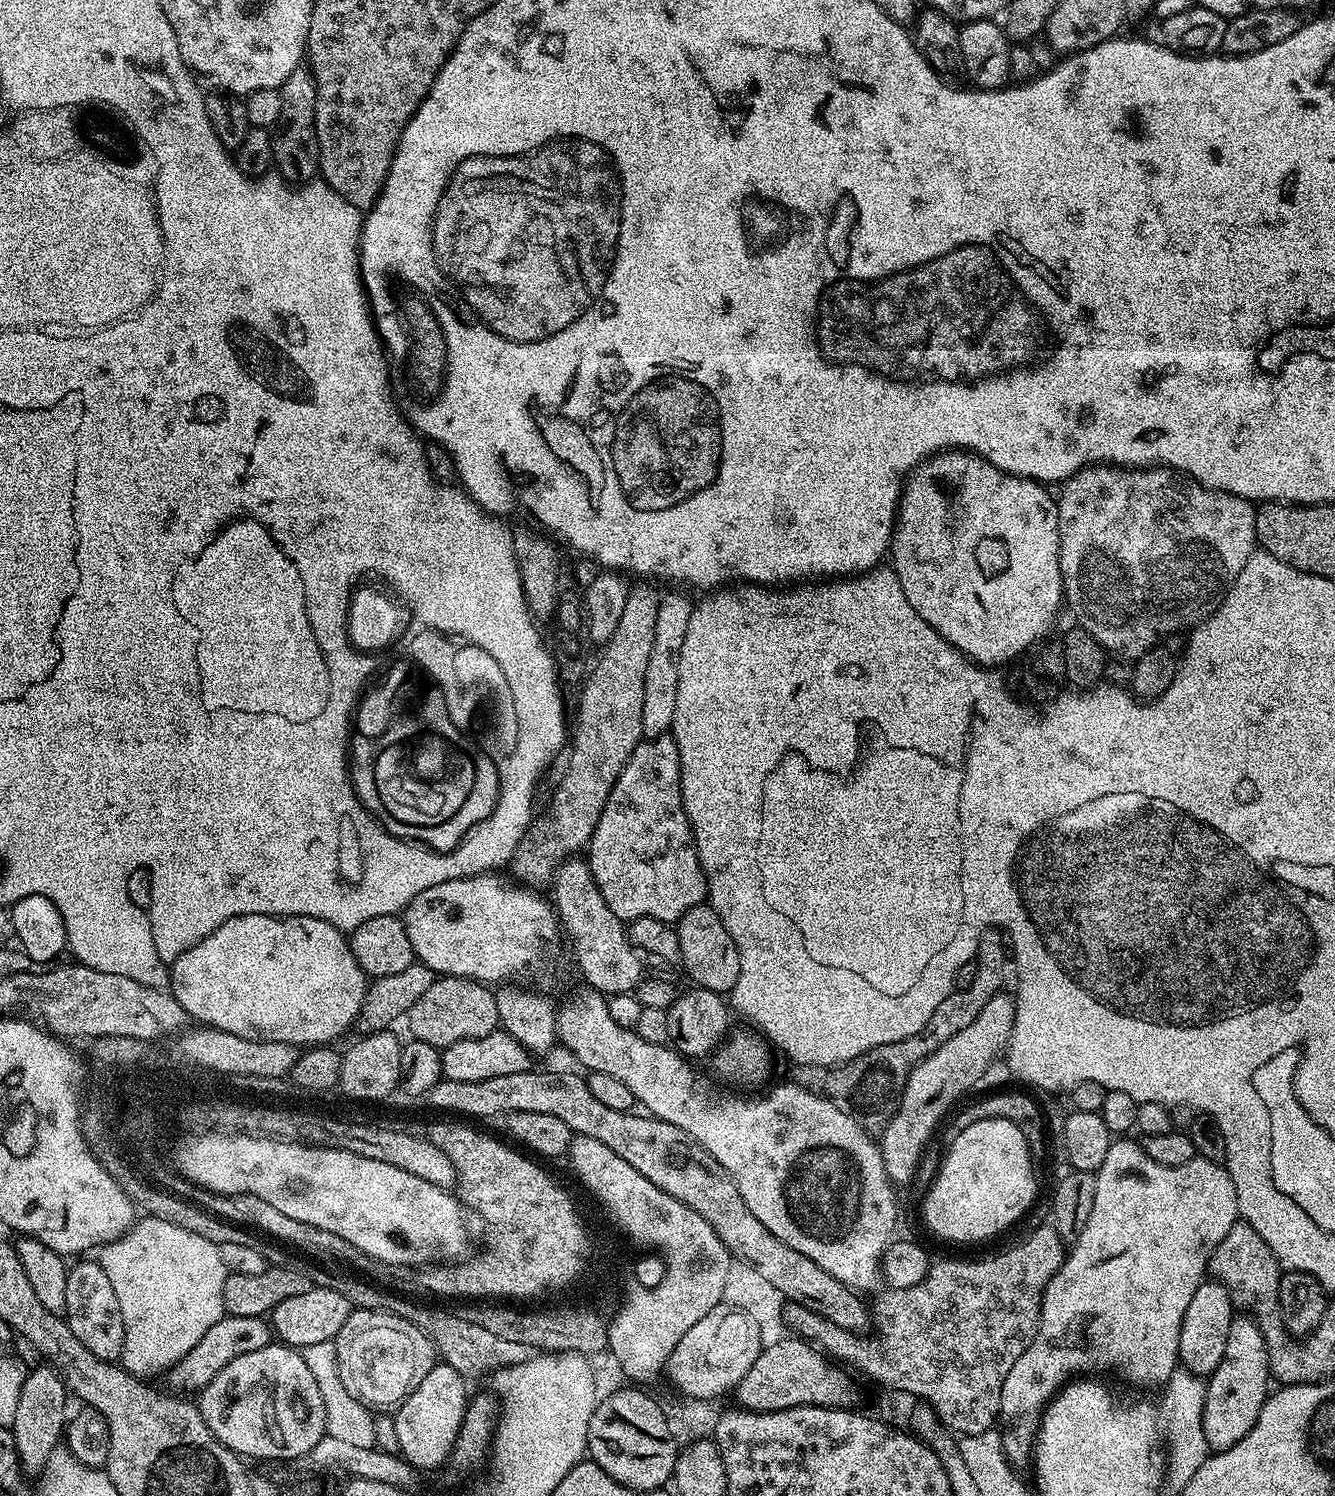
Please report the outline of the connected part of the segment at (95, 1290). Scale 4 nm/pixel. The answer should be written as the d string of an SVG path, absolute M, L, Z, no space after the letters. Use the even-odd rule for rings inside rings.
M92 1258L77 1259L68 1269L66 1310L63 1317L70 1330L74 1330L74 1338L78 1338L82 1346L94 1350L96 1356L115 1361L124 1345L122 1310L118 1310L118 1298L114 1295L110 1278L106 1278L106 1270L102 1270L102 1266L95 1259L88 1259Z

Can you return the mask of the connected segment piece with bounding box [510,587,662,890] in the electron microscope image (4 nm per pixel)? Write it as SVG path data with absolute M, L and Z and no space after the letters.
M633 587L626 598L626 607L622 610L618 627L610 642L602 645L600 657L595 657L586 679L583 681L580 692L580 709L574 716L574 727L570 732L570 751L568 756L568 769L564 777L556 784L552 792L552 805L545 816L537 815L533 819L527 837L520 841L516 853L510 861L511 875L519 883L537 890L551 885L553 876L565 860L583 853L592 840L594 830L598 826L598 818L602 818L602 810L606 806L606 798L610 798L610 790L614 790L614 782L618 782L618 774L626 766L630 754L645 739L642 728L642 696L643 682L646 677L646 666L649 665L650 650L654 643L654 626L658 617L658 608L661 593L652 588Z

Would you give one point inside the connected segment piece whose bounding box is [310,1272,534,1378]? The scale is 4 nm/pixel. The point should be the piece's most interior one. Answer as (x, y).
(472, 1350)

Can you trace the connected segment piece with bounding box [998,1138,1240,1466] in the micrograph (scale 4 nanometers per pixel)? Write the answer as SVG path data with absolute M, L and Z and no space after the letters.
M1132 1138L1113 1139L1110 1150L1106 1150L1106 1158L1102 1162L1100 1171L1095 1173L1094 1206L1090 1210L1090 1218L1086 1218L1086 1226L1082 1234L1071 1245L1064 1263L1044 1288L1044 1297L1040 1303L1040 1325L1034 1342L1030 1342L1026 1354L1022 1354L1018 1362L1014 1362L1010 1374L1006 1374L1006 1382L1002 1382L998 1424L1002 1429L1000 1436L1005 1456L1013 1466L1021 1466L1020 1464L1026 1463L1027 1460L1029 1463L1034 1452L1036 1432L1040 1428L1040 1417L1044 1415L1044 1407L1077 1374L1096 1374L1106 1371L1107 1368L1116 1368L1117 1374L1122 1379L1129 1380L1140 1388L1157 1387L1156 1389L1159 1389L1166 1384L1180 1364L1178 1340L1182 1334L1182 1318L1186 1314L1186 1306L1190 1306L1190 1298L1194 1298L1194 1290L1198 1290L1198 1286L1205 1283L1208 1260L1214 1254L1214 1250L1222 1242L1222 1238L1226 1238L1226 1234L1230 1234L1230 1230L1238 1223L1240 1215L1238 1198L1234 1190L1234 1182L1224 1164L1215 1164L1212 1161L1197 1158L1186 1162L1186 1166L1162 1166L1162 1162L1154 1162L1154 1158L1150 1158L1144 1147L1137 1141L1135 1144L1128 1139Z

